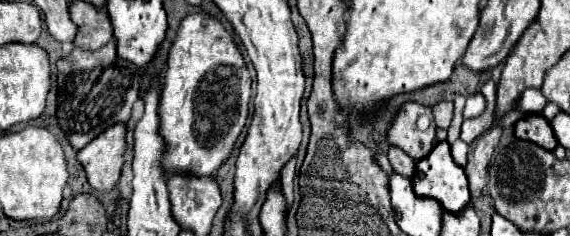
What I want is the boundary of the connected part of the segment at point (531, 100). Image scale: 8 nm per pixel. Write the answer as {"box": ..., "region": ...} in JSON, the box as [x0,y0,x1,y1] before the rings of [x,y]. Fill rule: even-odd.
{"box":[515,88,547,112],"region":[[[527,88],[519,100],[515,102],[515,110],[523,110],[523,112],[541,112],[543,106],[547,104],[545,96],[541,94],[541,90],[537,88]]]}

